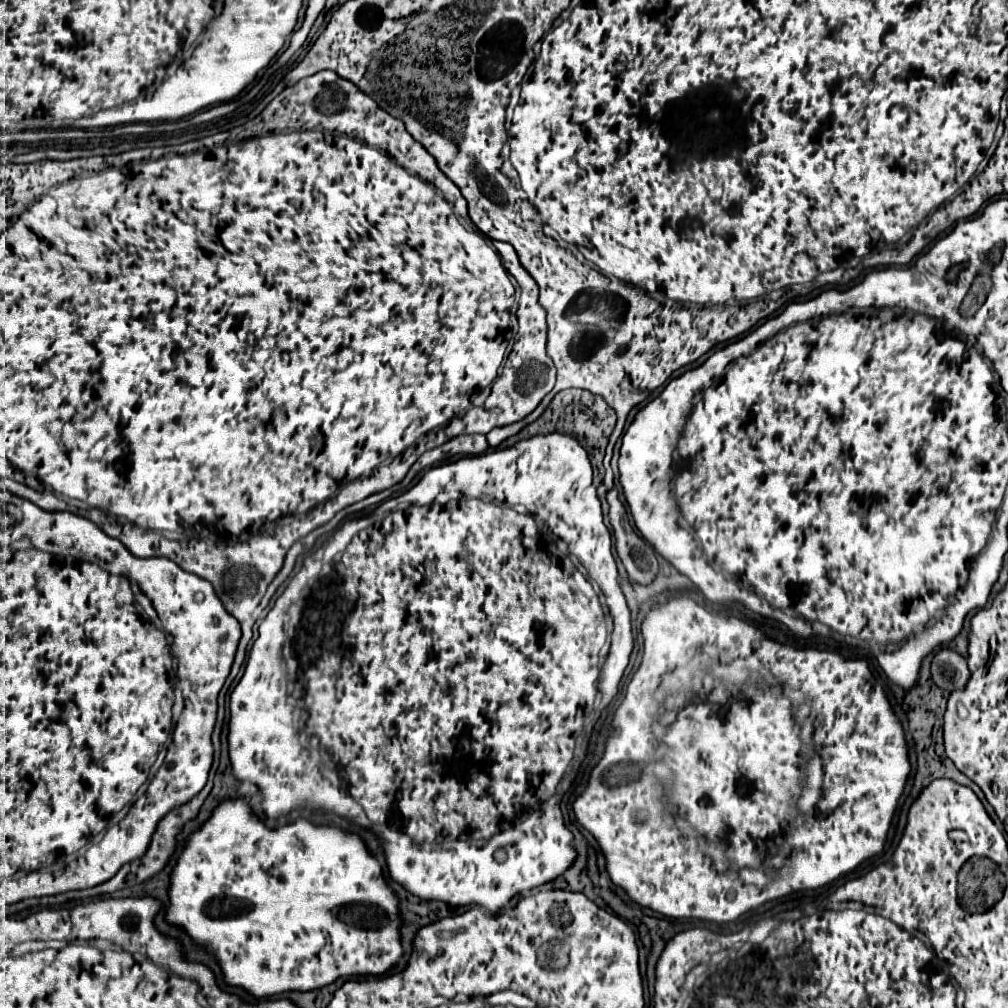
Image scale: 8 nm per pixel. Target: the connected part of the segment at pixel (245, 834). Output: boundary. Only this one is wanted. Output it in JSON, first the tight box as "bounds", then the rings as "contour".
{"bounds":[167,799,403,997],"contour":[[[247,799],[237,801],[225,801],[221,803],[213,815],[201,825],[199,831],[191,833],[187,839],[187,845],[183,853],[179,855],[179,861],[171,873],[171,905],[167,907],[167,921],[173,925],[181,925],[191,939],[195,939],[199,945],[207,947],[211,953],[215,953],[225,981],[229,985],[241,987],[249,991],[255,997],[271,997],[285,991],[309,991],[309,989],[321,989],[329,983],[333,983],[337,977],[353,977],[353,975],[379,975],[385,973],[391,965],[397,963],[397,959],[403,955],[403,947],[399,943],[399,915],[397,915],[397,897],[385,883],[381,865],[375,857],[369,855],[363,841],[353,835],[345,833],[337,827],[315,827],[305,819],[299,819],[291,825],[285,825],[281,829],[267,829],[249,809]]]}

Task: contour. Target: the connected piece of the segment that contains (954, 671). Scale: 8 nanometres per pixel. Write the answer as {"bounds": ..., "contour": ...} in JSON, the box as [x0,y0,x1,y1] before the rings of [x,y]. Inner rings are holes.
{"bounds":[931,649,971,691],"contour":[[[943,649],[933,655],[931,659],[931,677],[935,685],[945,691],[959,691],[965,689],[971,671],[967,667],[967,659],[951,649]]]}

